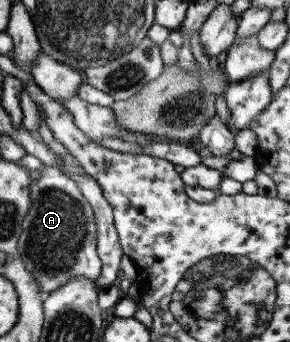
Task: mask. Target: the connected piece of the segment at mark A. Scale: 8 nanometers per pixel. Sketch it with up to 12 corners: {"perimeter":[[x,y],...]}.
{"perimeter":[[38,170],[16,246],[45,294],[78,276],[99,288],[92,206],[78,183]]}

